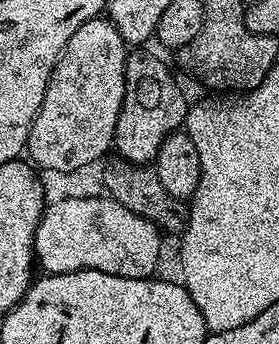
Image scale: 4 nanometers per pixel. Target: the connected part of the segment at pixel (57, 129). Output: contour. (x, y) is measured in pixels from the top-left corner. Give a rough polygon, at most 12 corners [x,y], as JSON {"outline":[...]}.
{"outline":[[107,16],[70,35],[28,136],[41,170],[113,148],[129,50]]}

